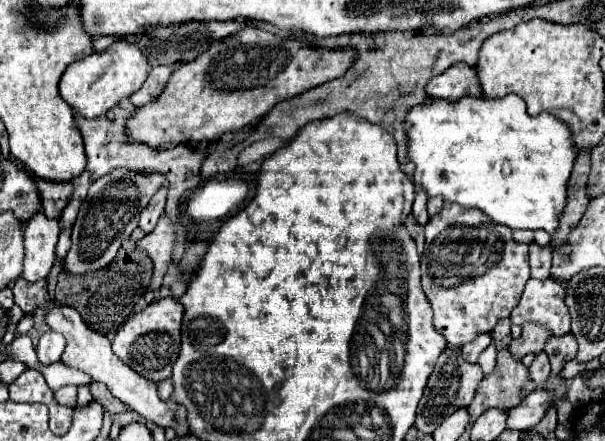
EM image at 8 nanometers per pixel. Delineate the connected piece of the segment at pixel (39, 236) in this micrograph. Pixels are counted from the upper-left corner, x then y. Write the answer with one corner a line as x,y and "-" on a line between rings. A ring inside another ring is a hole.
38,212
24,228
24,270
22,278
28,282
44,280
56,260
56,242
60,222
48,220

